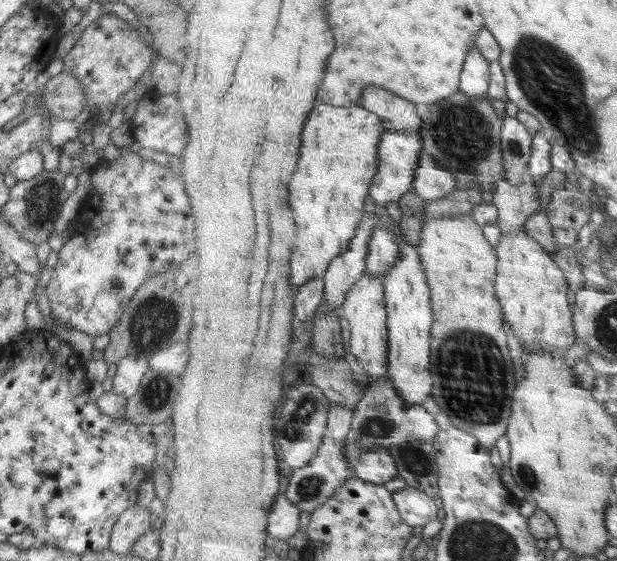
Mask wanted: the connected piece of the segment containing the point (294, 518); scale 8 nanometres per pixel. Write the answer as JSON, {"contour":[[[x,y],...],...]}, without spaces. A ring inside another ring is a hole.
{"contour":[[[285,493],[279,494],[271,512],[269,536],[288,540],[301,529],[301,509]]]}

